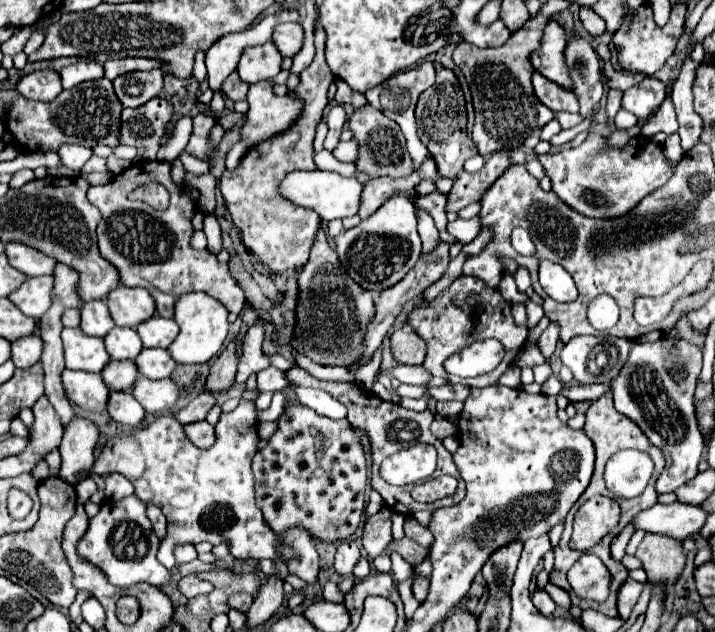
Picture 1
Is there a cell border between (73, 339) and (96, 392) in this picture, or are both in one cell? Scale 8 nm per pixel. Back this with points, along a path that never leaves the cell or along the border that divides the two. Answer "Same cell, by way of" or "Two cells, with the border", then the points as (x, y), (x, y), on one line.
Two cells, with the border (65, 368), (99, 374)

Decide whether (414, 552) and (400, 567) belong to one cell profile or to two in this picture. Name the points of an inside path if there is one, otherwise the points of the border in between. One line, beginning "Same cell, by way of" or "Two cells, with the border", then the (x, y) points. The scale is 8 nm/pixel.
Two cells, with the border (390, 553), (392, 553), (393, 551), (398, 552), (400, 556), (404, 557), (404, 560), (406, 560), (408, 564), (411, 564), (414, 567)

